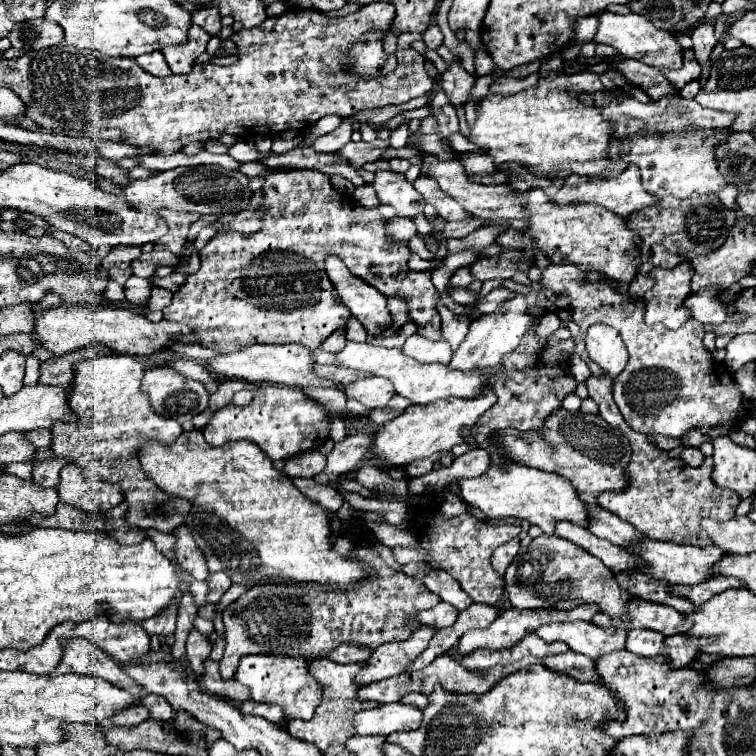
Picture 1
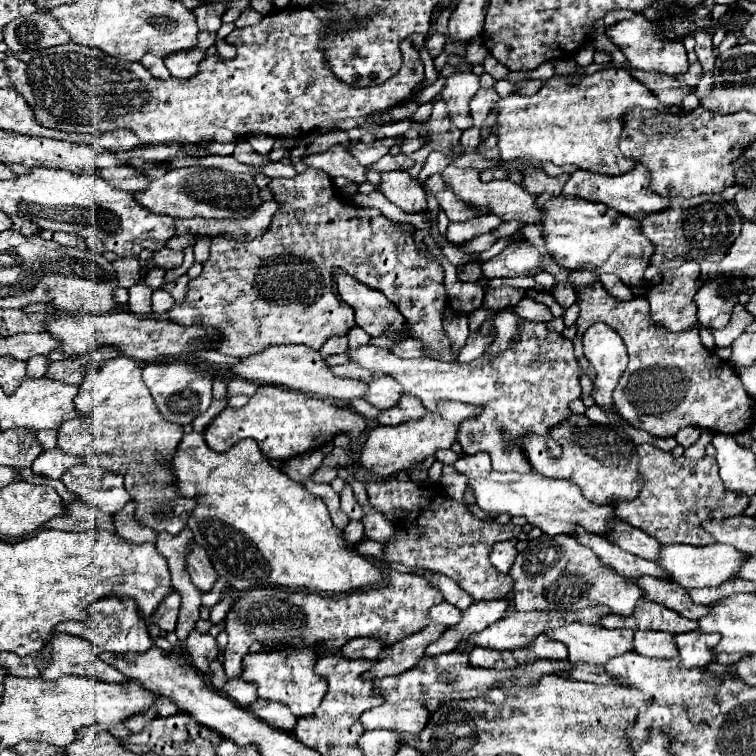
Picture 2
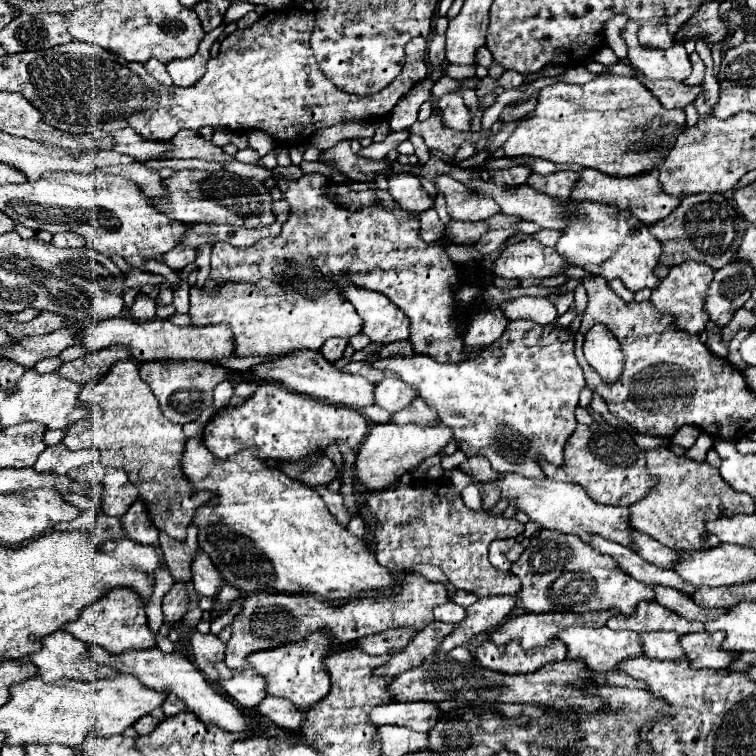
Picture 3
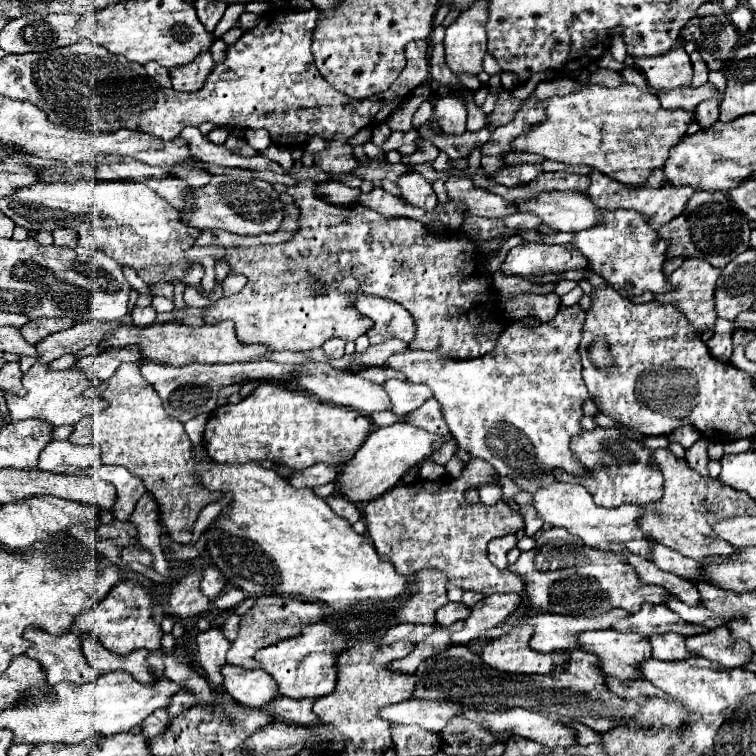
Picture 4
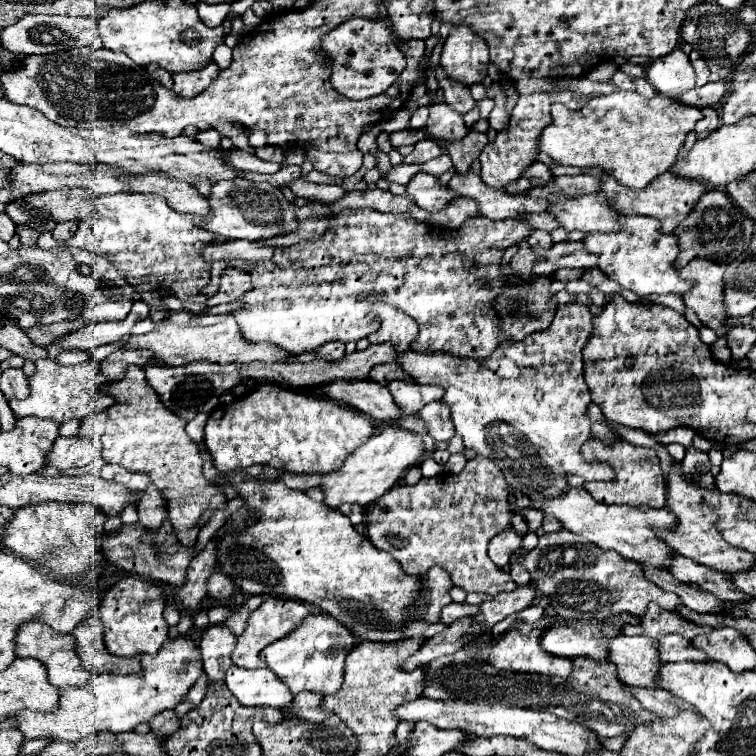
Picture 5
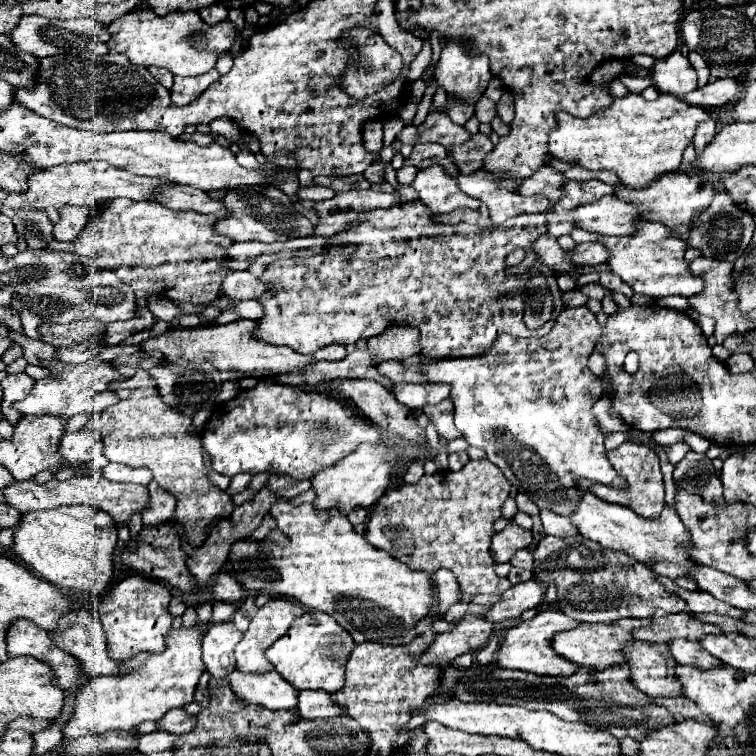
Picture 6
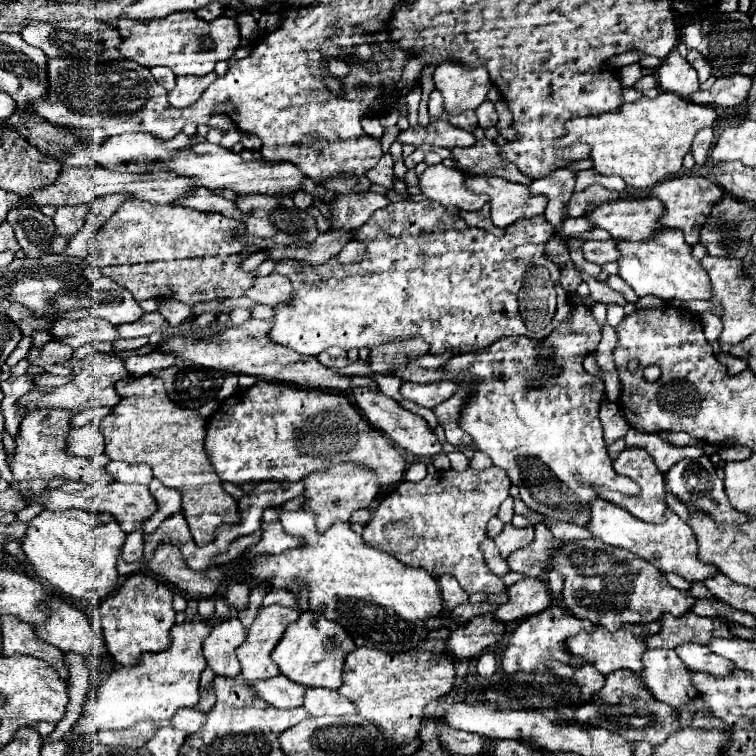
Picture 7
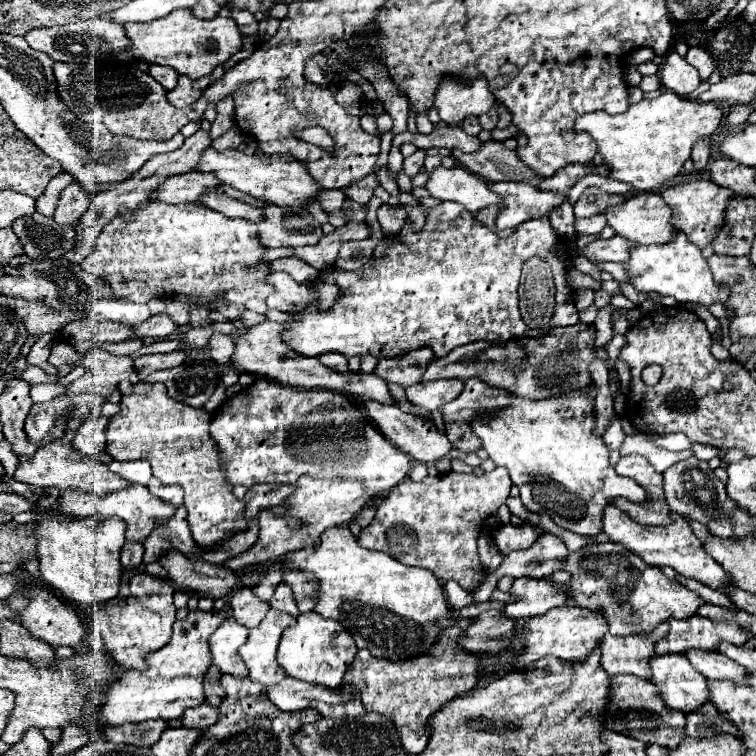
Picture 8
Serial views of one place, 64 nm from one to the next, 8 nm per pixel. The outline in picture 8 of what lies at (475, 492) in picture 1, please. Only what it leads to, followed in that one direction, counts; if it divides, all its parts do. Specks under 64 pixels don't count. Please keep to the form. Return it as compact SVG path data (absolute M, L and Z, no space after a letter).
M608 504L602 512L602 532L610 538L610 542L622 544L624 548L632 550L650 566L660 566L660 568L670 566L678 574L682 574L686 578L694 578L714 590L722 590L724 586L732 584L728 574L720 568L720 564L716 564L712 558L708 558L708 554L702 548L702 542L696 538L690 524L680 514L672 514L672 524L668 524L668 526L644 526L644 524L638 524L636 520L632 520L622 510L618 510L614 504Z

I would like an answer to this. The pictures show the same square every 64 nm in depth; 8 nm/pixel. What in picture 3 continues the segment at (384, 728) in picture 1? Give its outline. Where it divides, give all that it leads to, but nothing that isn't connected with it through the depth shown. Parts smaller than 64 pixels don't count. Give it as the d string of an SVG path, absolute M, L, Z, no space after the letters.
M388 702L370 710L368 720L374 726L404 726L416 732L428 732L440 712L432 702Z

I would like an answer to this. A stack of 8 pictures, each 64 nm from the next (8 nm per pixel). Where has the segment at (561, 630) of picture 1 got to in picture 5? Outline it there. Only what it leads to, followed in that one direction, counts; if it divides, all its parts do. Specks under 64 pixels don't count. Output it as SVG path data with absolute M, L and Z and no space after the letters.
M618 634L606 638L608 662L616 666L618 680L622 684L656 688L656 684L652 684L652 672L656 672L656 664L660 664L656 644L658 640L650 636Z

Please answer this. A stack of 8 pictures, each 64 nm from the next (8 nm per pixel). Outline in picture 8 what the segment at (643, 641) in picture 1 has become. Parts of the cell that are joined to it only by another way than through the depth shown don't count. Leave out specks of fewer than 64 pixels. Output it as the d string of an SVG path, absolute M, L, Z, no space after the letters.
M690 648L684 652L684 656L700 674L710 680L744 680L744 676L748 676L748 672L740 668L740 664L736 664L728 656L720 656L718 652Z

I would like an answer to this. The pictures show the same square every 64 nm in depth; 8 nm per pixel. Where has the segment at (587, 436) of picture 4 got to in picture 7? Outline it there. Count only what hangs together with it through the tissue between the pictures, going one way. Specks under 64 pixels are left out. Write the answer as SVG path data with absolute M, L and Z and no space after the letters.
M628 446L624 448L618 458L614 460L614 470L622 476L628 476L630 480L634 480L638 486L640 486L640 494L638 496L624 496L624 494L618 494L618 492L610 492L606 488L596 488L598 496L616 504L616 506L622 506L624 510L628 510L630 514L634 514L636 518L644 520L644 522L654 522L654 524L660 524L662 522L662 506L664 506L664 512L666 512L666 490L662 490L662 472L658 470L654 458L644 450L644 448L638 448L638 446Z

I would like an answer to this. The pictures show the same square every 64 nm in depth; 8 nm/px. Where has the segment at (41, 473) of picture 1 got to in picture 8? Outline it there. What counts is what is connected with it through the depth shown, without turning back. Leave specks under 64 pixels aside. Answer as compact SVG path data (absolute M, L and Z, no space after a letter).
M94 418L94 420L86 420L80 424L72 446L82 452L84 456L92 456L96 458L98 454L104 452L104 428L108 424L108 418Z

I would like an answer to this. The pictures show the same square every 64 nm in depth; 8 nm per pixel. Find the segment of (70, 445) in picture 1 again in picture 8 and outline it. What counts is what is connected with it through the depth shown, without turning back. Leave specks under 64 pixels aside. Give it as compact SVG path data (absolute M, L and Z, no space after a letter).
M126 379L118 388L125 396L120 400L122 414L112 416L106 426L108 454L120 462L148 460L154 476L162 484L178 484L184 488L190 532L198 546L212 546L218 544L226 532L246 530L244 502L234 498L230 484L224 480L218 452L208 432L210 414L168 398L163 383L132 383Z

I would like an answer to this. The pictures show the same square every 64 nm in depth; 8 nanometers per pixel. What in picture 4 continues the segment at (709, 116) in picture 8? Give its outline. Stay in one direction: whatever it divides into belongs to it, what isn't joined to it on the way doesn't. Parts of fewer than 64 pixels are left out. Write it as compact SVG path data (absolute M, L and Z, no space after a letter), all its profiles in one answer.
M624 82L616 88L586 84L566 96L548 98L546 120L512 140L512 150L540 154L562 164L586 164L618 182L636 186L648 180L650 170L664 166L668 150L678 144L692 120L694 112L664 110L656 94L634 84Z

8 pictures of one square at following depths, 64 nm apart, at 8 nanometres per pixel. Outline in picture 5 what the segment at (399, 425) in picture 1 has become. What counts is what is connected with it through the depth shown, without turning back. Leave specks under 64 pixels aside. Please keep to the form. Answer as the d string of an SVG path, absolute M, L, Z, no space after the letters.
M402 426L382 428L380 434L374 434L366 444L356 448L352 456L348 456L348 460L342 464L342 468L338 468L336 472L330 472L324 478L322 482L322 488L326 490L324 504L328 504L330 508L336 508L344 502L360 504L360 506L372 504L376 498L386 494L406 474L406 470L416 466L424 452L426 448L424 448L422 434Z

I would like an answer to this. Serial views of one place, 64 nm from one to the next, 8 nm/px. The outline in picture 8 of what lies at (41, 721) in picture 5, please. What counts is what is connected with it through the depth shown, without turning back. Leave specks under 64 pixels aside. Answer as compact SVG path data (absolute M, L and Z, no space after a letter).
M188 612L186 620L174 622L174 634L168 646L146 656L146 670L126 670L122 678L110 682L106 702L98 708L98 720L104 726L120 726L144 720L172 720L182 716L184 708L194 708L204 702L202 676L212 664L208 652L208 636L222 624L224 618L212 612Z

